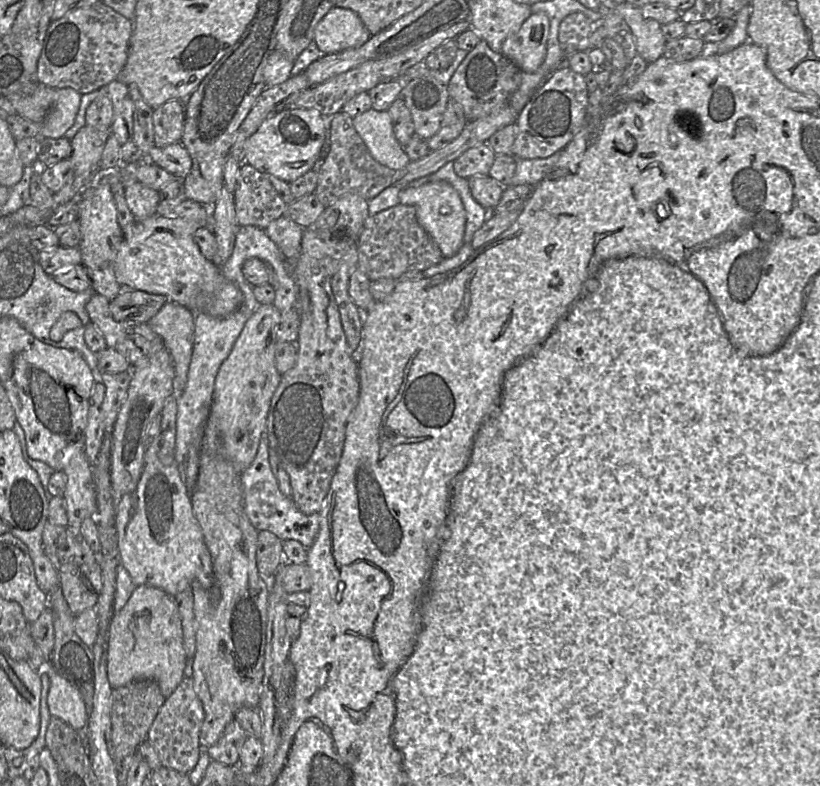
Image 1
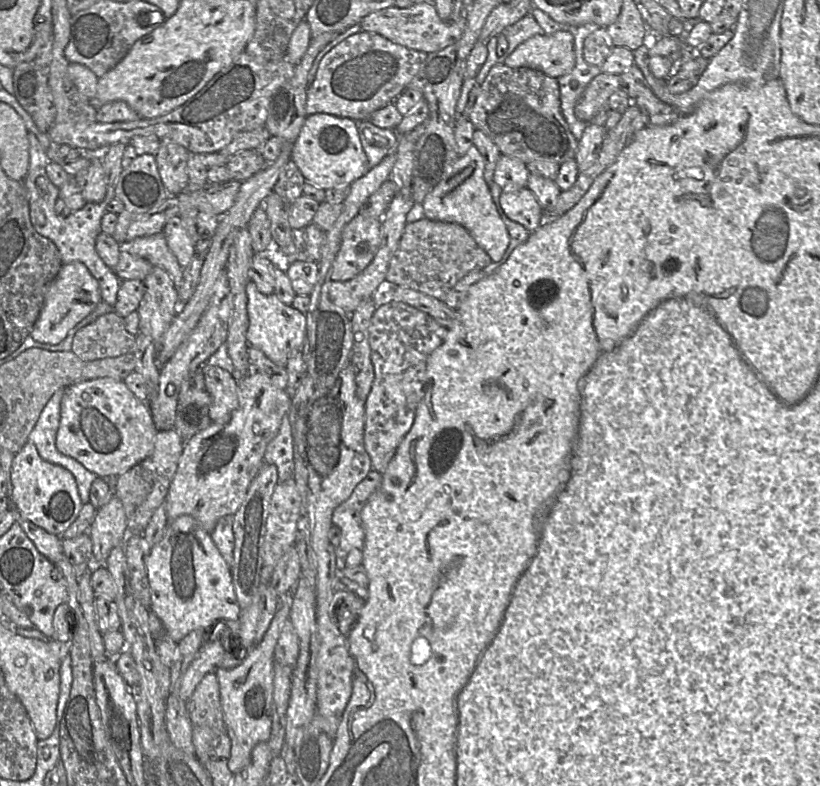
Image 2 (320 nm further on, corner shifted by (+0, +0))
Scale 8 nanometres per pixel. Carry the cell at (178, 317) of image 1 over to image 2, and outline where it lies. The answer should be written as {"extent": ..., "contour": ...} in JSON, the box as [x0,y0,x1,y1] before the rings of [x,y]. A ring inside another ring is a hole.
{"extent":[123,232,183,289],"contour":[[[162,232],[136,238],[123,249],[127,249],[133,256],[147,260],[155,267],[162,268],[170,275],[177,289],[181,286],[183,268],[170,251]]]}

